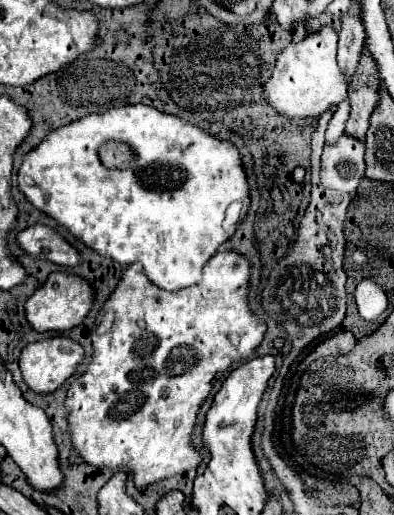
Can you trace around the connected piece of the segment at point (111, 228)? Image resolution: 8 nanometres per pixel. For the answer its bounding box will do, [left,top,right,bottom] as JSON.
[17,105,249,291]

